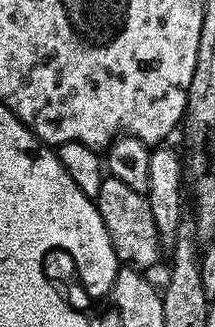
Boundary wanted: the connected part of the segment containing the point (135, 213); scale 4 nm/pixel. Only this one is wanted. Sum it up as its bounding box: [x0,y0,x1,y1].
[94,175,162,270]

